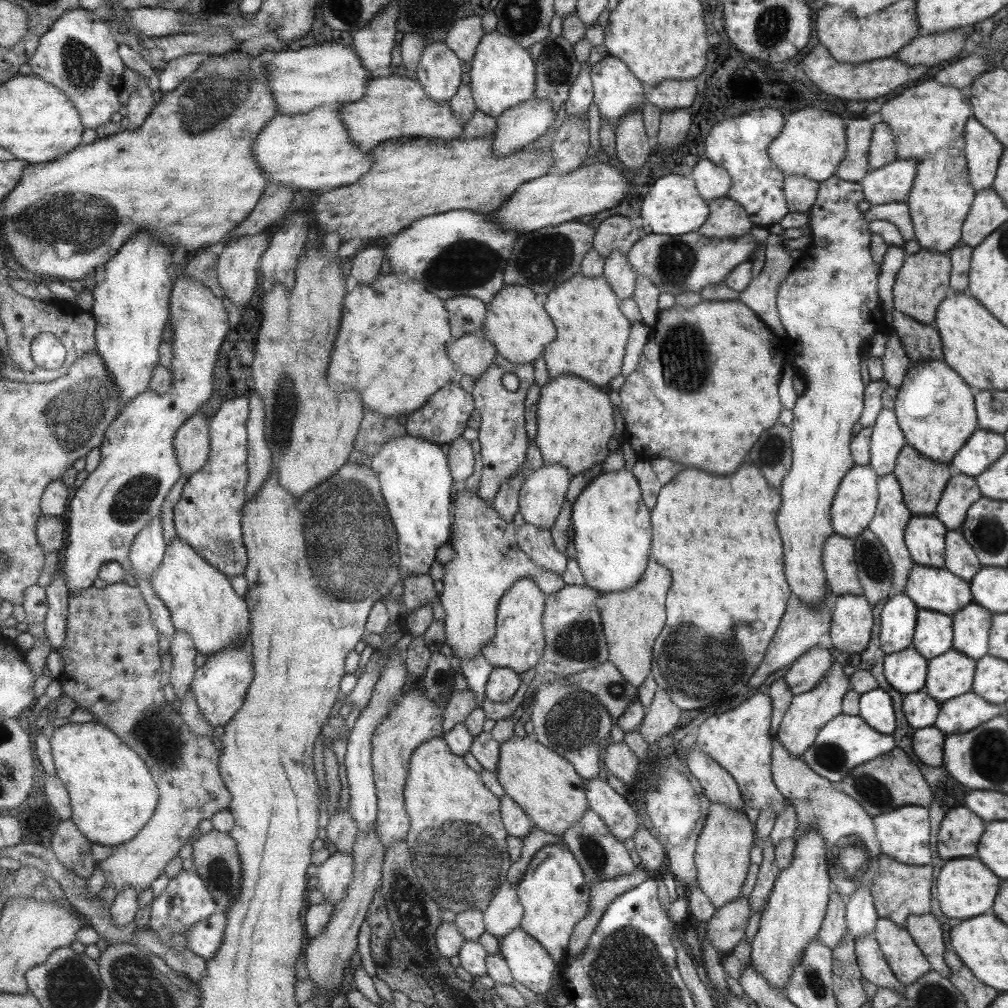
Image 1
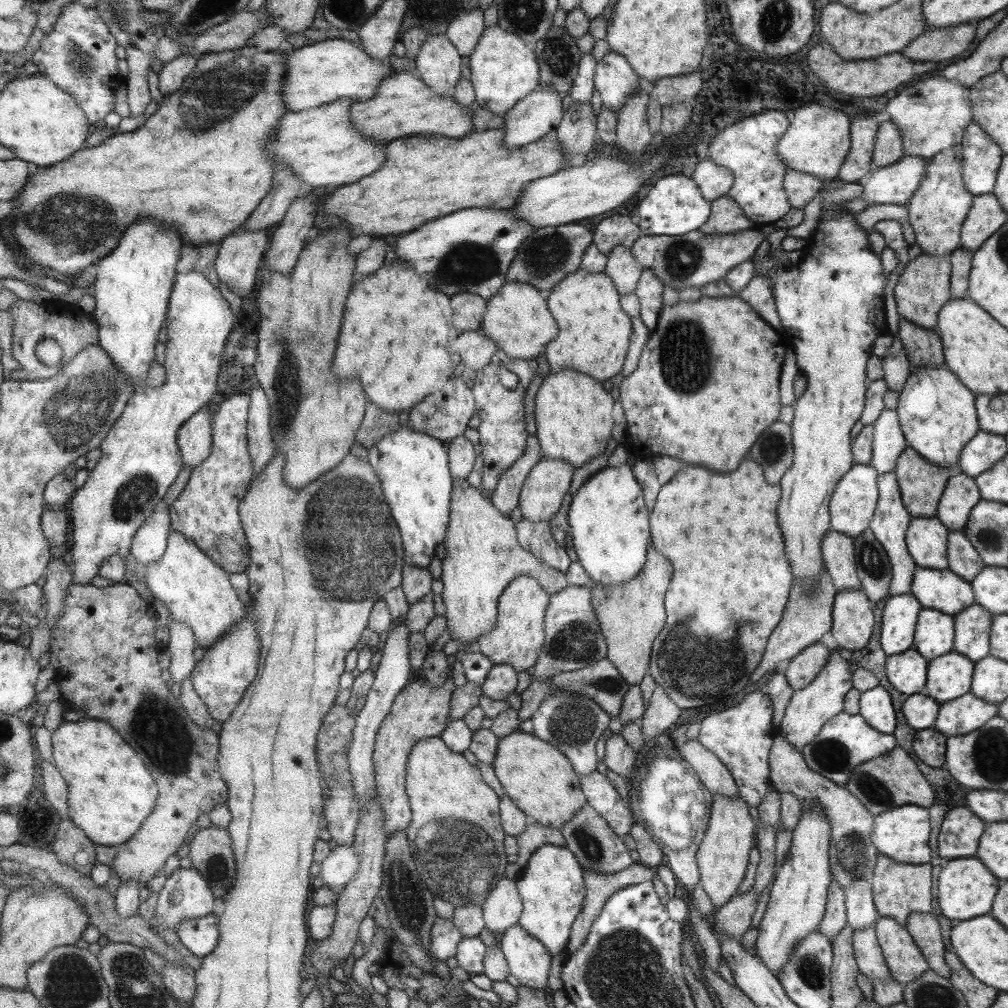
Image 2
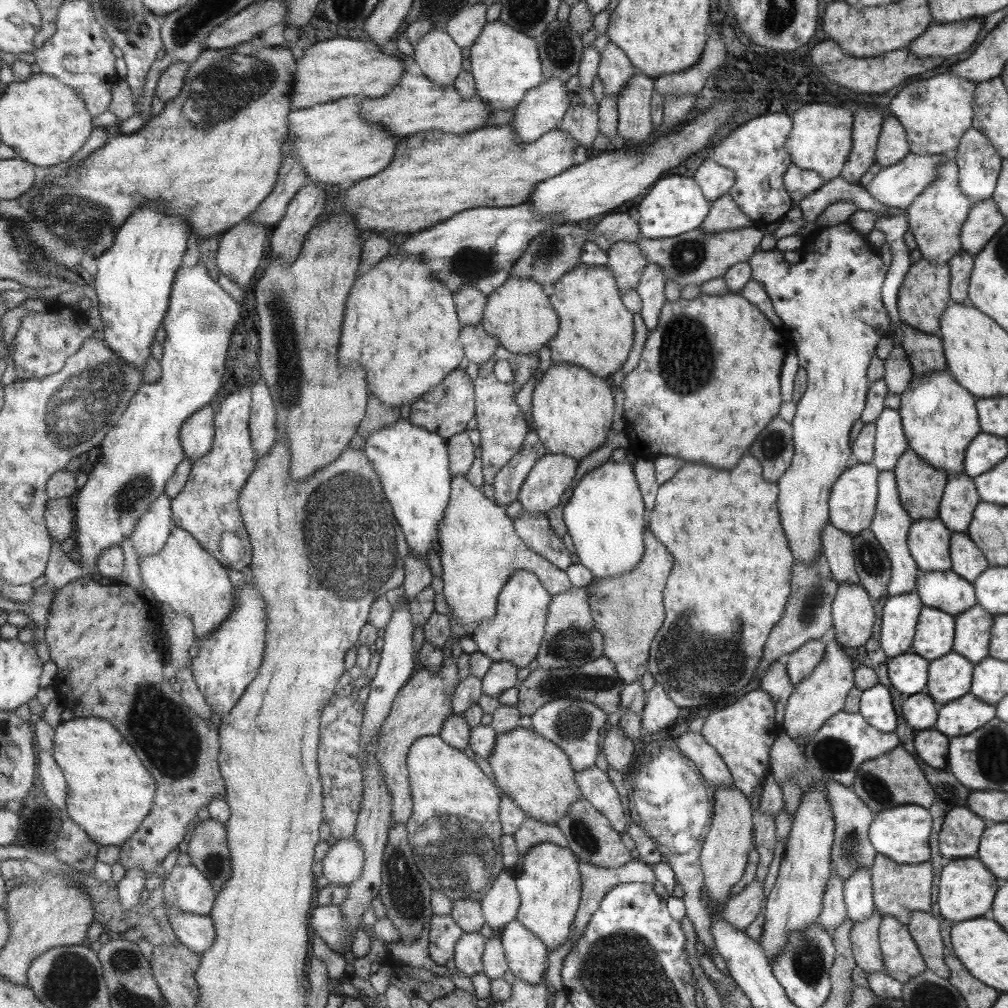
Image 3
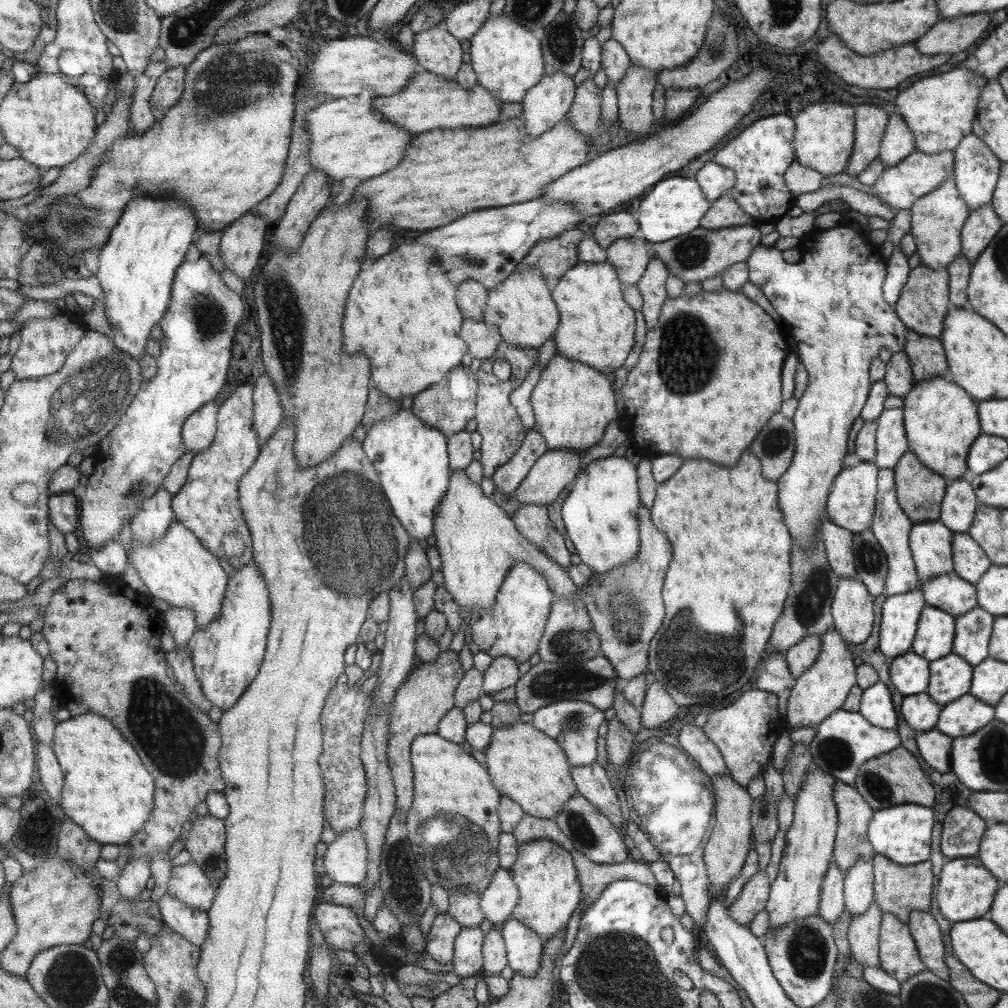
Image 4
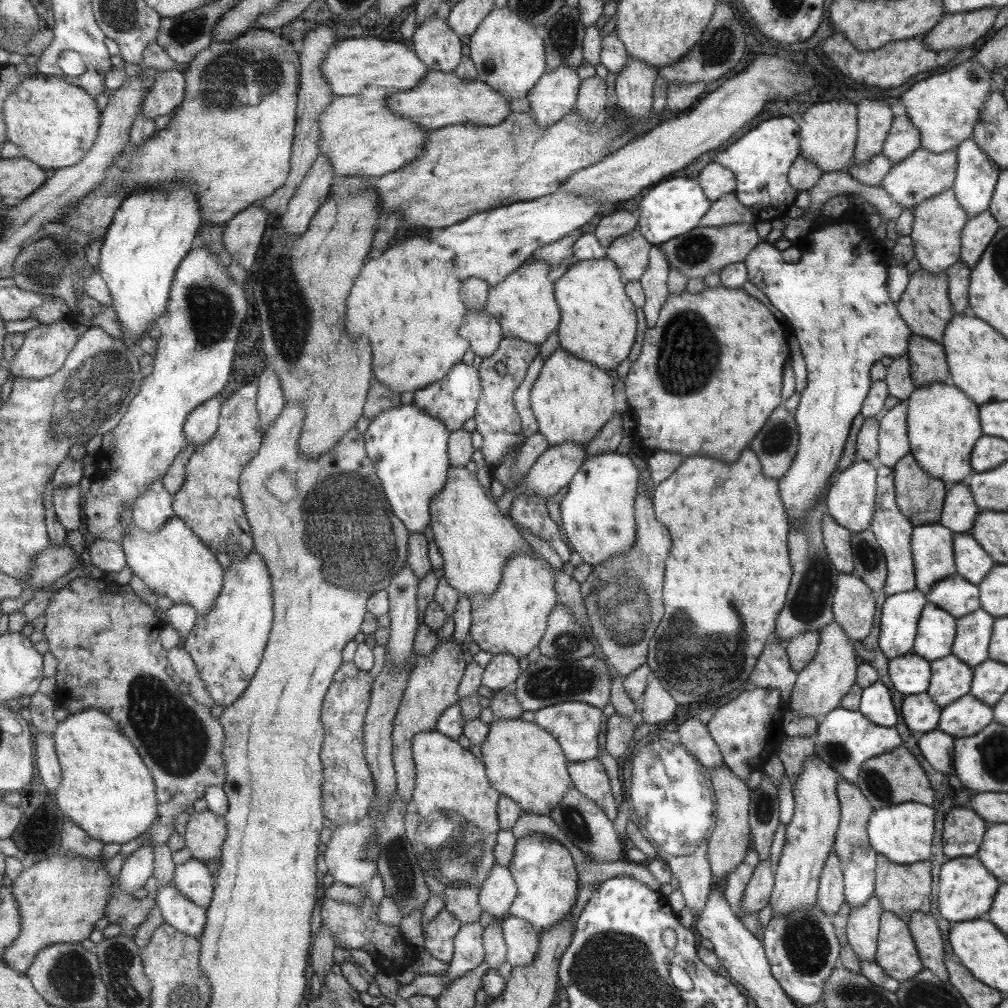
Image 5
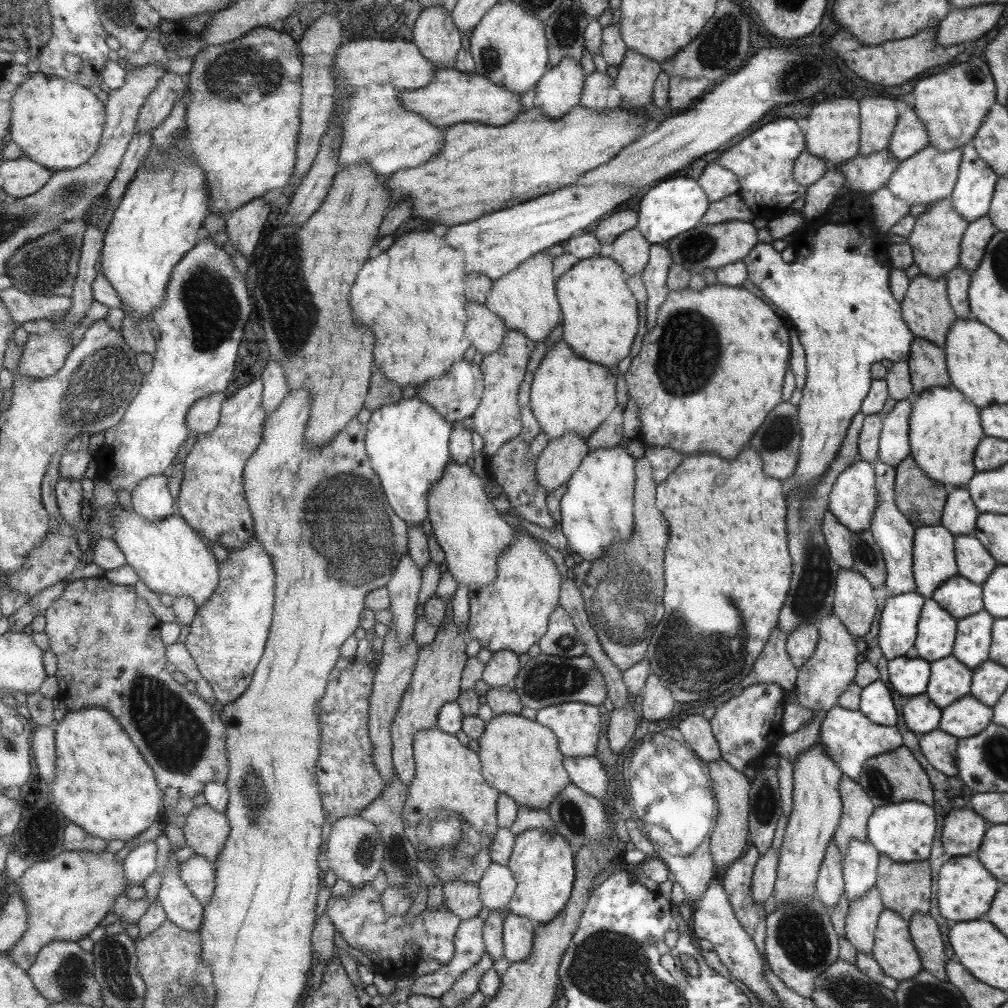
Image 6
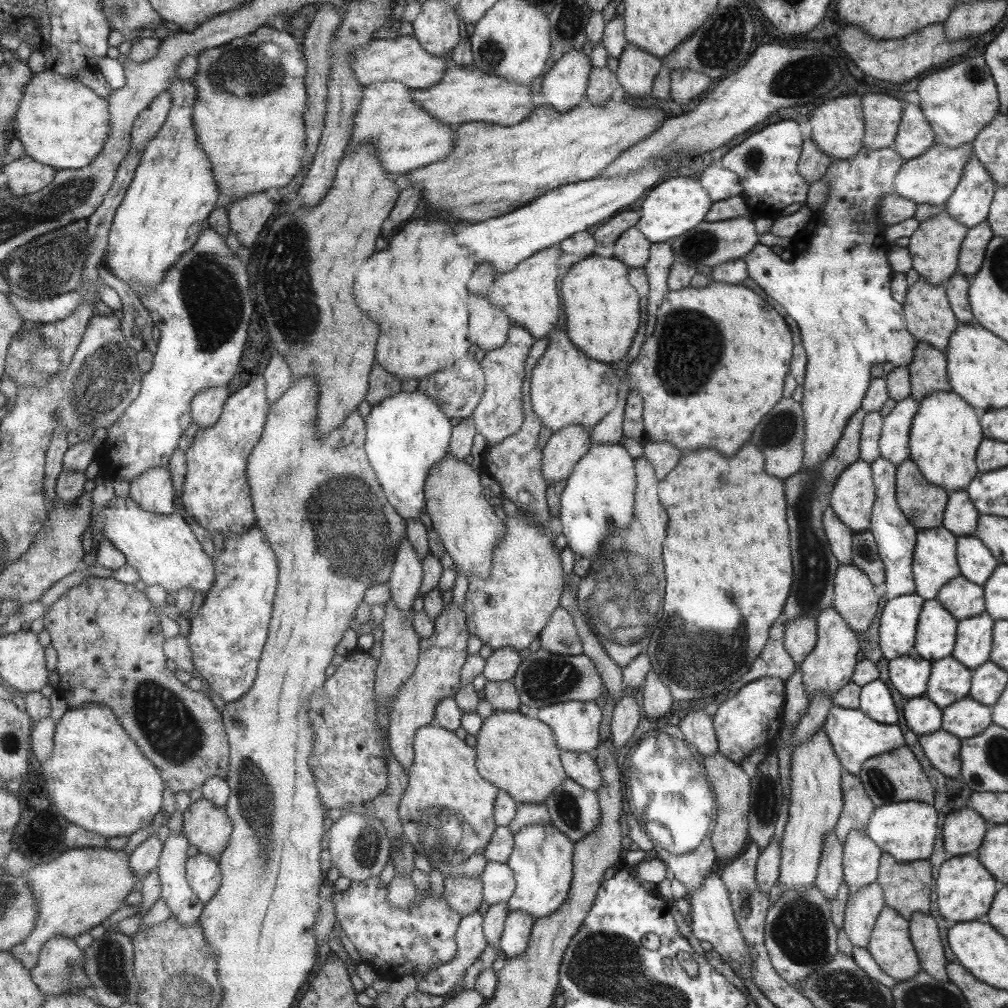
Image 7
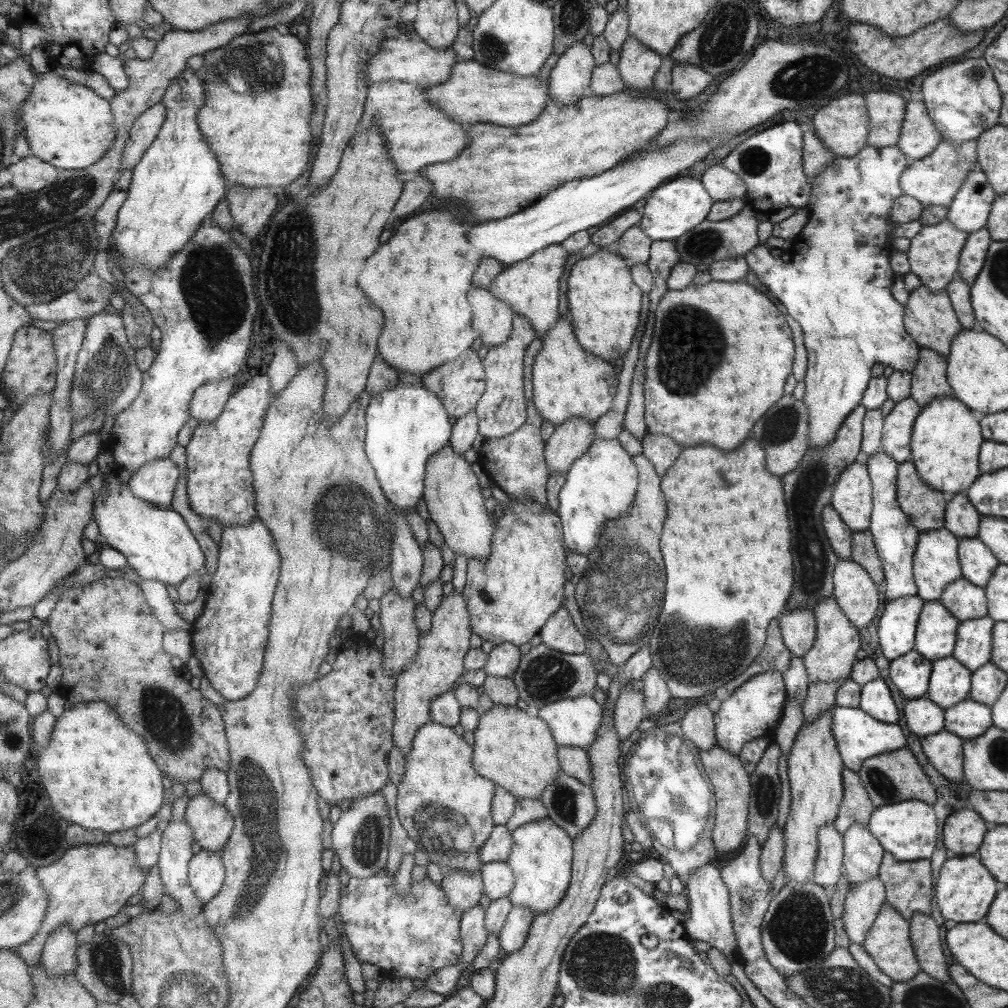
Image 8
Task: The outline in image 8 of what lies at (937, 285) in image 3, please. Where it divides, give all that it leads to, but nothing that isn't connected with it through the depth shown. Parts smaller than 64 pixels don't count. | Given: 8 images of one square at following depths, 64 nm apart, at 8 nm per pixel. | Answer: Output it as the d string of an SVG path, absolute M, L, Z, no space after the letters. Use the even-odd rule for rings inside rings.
M922 284L915 291L909 293L905 304L905 329L911 337L918 343L920 348L934 349L943 357L950 354L951 343L955 335L961 330L958 318L955 318L951 306L949 306L949 297L944 291L931 293L931 290L925 288Z

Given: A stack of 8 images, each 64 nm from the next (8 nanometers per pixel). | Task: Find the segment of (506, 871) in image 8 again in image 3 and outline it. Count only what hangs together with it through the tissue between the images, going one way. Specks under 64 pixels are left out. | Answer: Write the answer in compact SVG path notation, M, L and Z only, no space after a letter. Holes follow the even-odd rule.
M502 872L494 880L489 891L481 898L480 909L487 924L493 932L514 920L520 905L520 896L513 877Z

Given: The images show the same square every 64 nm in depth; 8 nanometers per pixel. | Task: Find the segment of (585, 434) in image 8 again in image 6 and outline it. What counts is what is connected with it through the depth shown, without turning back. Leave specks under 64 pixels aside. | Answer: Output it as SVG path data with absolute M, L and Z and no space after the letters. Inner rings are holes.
M567 431L557 439L548 439L536 457L535 478L549 492L567 483L578 464L589 452L589 445L577 433Z

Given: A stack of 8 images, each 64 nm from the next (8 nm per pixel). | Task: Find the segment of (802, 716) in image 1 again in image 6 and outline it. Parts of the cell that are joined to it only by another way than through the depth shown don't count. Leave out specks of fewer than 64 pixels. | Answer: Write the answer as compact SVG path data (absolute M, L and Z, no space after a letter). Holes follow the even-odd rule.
M832 612L826 617L817 625L818 644L814 648L814 654L798 668L794 682L798 705L808 708L811 712L817 710L827 712L835 706L838 696L853 682L858 666L855 660L857 654L855 636L850 634L838 620L838 616Z

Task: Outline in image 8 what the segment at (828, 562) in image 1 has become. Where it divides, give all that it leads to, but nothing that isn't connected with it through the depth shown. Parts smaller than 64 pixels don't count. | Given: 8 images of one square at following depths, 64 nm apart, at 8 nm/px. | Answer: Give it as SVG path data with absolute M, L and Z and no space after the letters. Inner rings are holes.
M830 505L822 508L822 528L825 530L830 548L837 554L838 560L849 560L853 532Z

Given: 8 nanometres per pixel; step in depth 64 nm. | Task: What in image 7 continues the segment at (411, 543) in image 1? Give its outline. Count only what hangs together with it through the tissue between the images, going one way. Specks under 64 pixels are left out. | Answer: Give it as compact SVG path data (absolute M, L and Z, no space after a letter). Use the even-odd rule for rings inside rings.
M417 390L413 392L399 391L383 397L383 400L378 403L372 404L364 420L364 425L364 451L379 485L382 486L386 500L394 507L394 512L404 521L417 520L421 508L426 506L425 480L429 476L430 468L438 463L439 459L445 458L447 442L450 442L449 432L452 430L446 413L431 397L425 396Z

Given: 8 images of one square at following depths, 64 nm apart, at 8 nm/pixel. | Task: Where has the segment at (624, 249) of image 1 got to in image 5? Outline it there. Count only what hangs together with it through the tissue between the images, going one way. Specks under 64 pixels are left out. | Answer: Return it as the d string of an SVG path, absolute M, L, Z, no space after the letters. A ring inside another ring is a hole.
M615 209L601 217L594 229L594 235L602 247L607 248L618 236L626 235L638 226L637 220L625 210Z

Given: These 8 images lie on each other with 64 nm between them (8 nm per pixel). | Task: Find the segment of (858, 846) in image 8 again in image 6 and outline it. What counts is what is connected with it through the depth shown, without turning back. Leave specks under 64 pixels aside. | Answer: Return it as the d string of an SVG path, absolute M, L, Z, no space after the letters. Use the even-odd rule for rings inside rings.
M855 839L851 840L843 855L843 890L848 900L852 901L875 884L879 854L868 839Z

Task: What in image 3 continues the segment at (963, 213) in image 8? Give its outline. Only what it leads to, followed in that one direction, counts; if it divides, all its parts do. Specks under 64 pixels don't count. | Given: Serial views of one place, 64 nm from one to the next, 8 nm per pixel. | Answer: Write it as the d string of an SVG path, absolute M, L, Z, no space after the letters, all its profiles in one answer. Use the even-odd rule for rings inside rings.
M972 126L962 136L953 156L958 165L959 187L973 206L991 198L1003 159L990 139Z

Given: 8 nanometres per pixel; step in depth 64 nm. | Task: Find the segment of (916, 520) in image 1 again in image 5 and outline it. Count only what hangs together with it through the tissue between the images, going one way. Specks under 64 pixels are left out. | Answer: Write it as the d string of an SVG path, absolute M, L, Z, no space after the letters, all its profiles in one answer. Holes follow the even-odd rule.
M943 525L913 528L910 540L916 590L929 592L935 583L957 573L954 566L953 534Z

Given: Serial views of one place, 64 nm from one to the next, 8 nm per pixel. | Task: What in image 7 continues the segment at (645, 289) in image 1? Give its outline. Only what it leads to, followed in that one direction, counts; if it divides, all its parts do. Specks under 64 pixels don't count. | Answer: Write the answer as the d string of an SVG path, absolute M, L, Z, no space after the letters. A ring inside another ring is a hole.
M666 241L650 243L649 256L642 266L647 277L646 327L644 336L651 336L656 323L656 310L663 297L668 294L666 280L670 266L674 263L671 245Z

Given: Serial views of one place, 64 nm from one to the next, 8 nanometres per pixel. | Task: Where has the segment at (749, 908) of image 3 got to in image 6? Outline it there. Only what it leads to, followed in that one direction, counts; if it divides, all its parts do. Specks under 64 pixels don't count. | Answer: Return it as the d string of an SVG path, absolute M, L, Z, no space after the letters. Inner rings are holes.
M769 847L754 866L751 879L751 896L756 903L763 903L774 890L774 882L778 872L778 851Z

